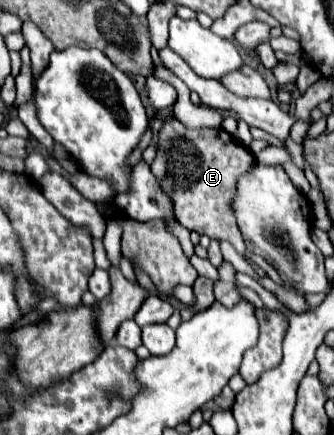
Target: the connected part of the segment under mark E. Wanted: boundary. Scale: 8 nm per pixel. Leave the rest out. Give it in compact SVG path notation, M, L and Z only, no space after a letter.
M177 119L169 121L159 133L157 157L151 165L161 189L175 203L175 215L183 227L209 239L229 241L241 255L247 253L241 231L235 223L229 203L235 195L237 177L253 165L253 155L221 129L185 129Z

